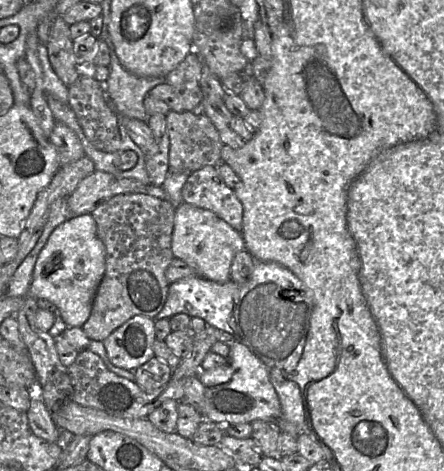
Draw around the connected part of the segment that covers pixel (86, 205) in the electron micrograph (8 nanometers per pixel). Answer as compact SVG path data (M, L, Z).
M95 170L81 180L68 196L73 217L91 214L98 205L110 199L110 186L116 179L110 173Z

